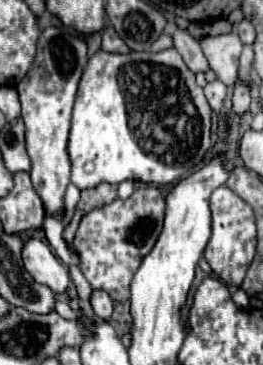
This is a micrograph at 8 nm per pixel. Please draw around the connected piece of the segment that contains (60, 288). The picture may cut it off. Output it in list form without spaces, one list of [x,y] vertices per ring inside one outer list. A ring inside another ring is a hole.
[[[31,238],[25,242],[23,248],[23,262],[27,272],[39,282],[49,286],[57,296],[67,294],[71,286],[69,270],[61,264],[49,244],[41,242],[39,238]]]

